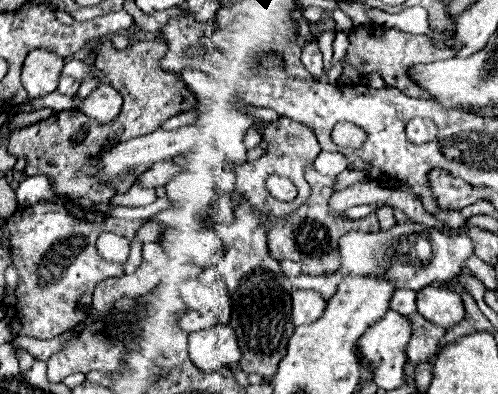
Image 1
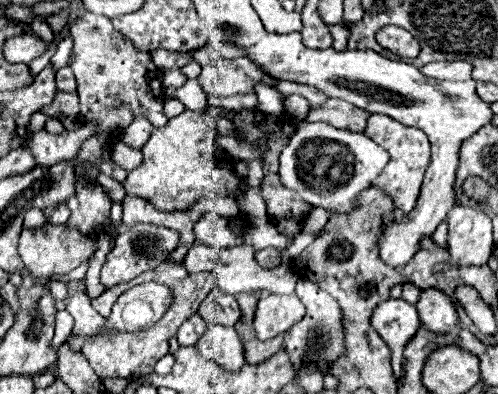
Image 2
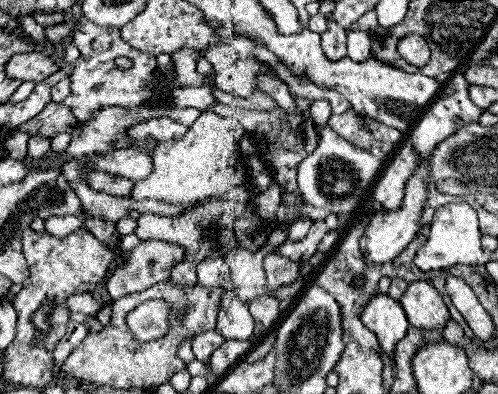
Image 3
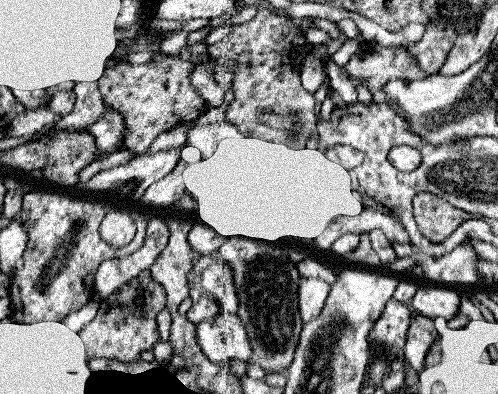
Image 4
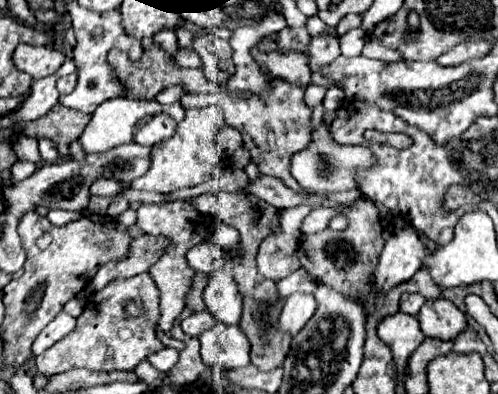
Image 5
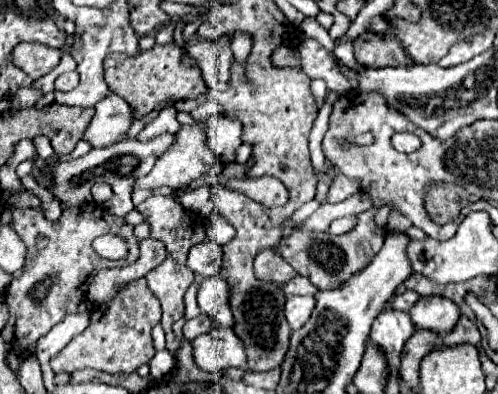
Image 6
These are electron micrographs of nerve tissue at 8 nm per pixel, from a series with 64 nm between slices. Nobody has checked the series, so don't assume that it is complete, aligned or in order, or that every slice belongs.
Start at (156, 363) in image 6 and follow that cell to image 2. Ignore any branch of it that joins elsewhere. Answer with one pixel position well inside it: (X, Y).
(163, 367)

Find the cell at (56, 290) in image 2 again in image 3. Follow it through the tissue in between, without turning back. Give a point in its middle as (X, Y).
(85, 304)

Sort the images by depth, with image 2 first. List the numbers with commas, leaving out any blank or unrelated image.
2, 3, 5, 6, 4, 1

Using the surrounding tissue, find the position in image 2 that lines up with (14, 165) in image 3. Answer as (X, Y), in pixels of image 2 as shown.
(28, 151)

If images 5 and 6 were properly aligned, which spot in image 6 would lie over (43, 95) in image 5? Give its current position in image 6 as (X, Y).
(40, 93)

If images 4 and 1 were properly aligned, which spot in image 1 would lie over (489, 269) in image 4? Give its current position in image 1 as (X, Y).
(496, 240)

